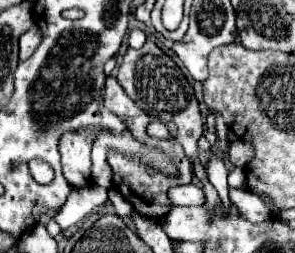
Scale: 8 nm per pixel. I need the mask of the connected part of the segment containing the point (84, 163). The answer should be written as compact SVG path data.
M77 130L65 132L59 142L63 176L75 186L87 186L91 182L91 146L97 130Z

